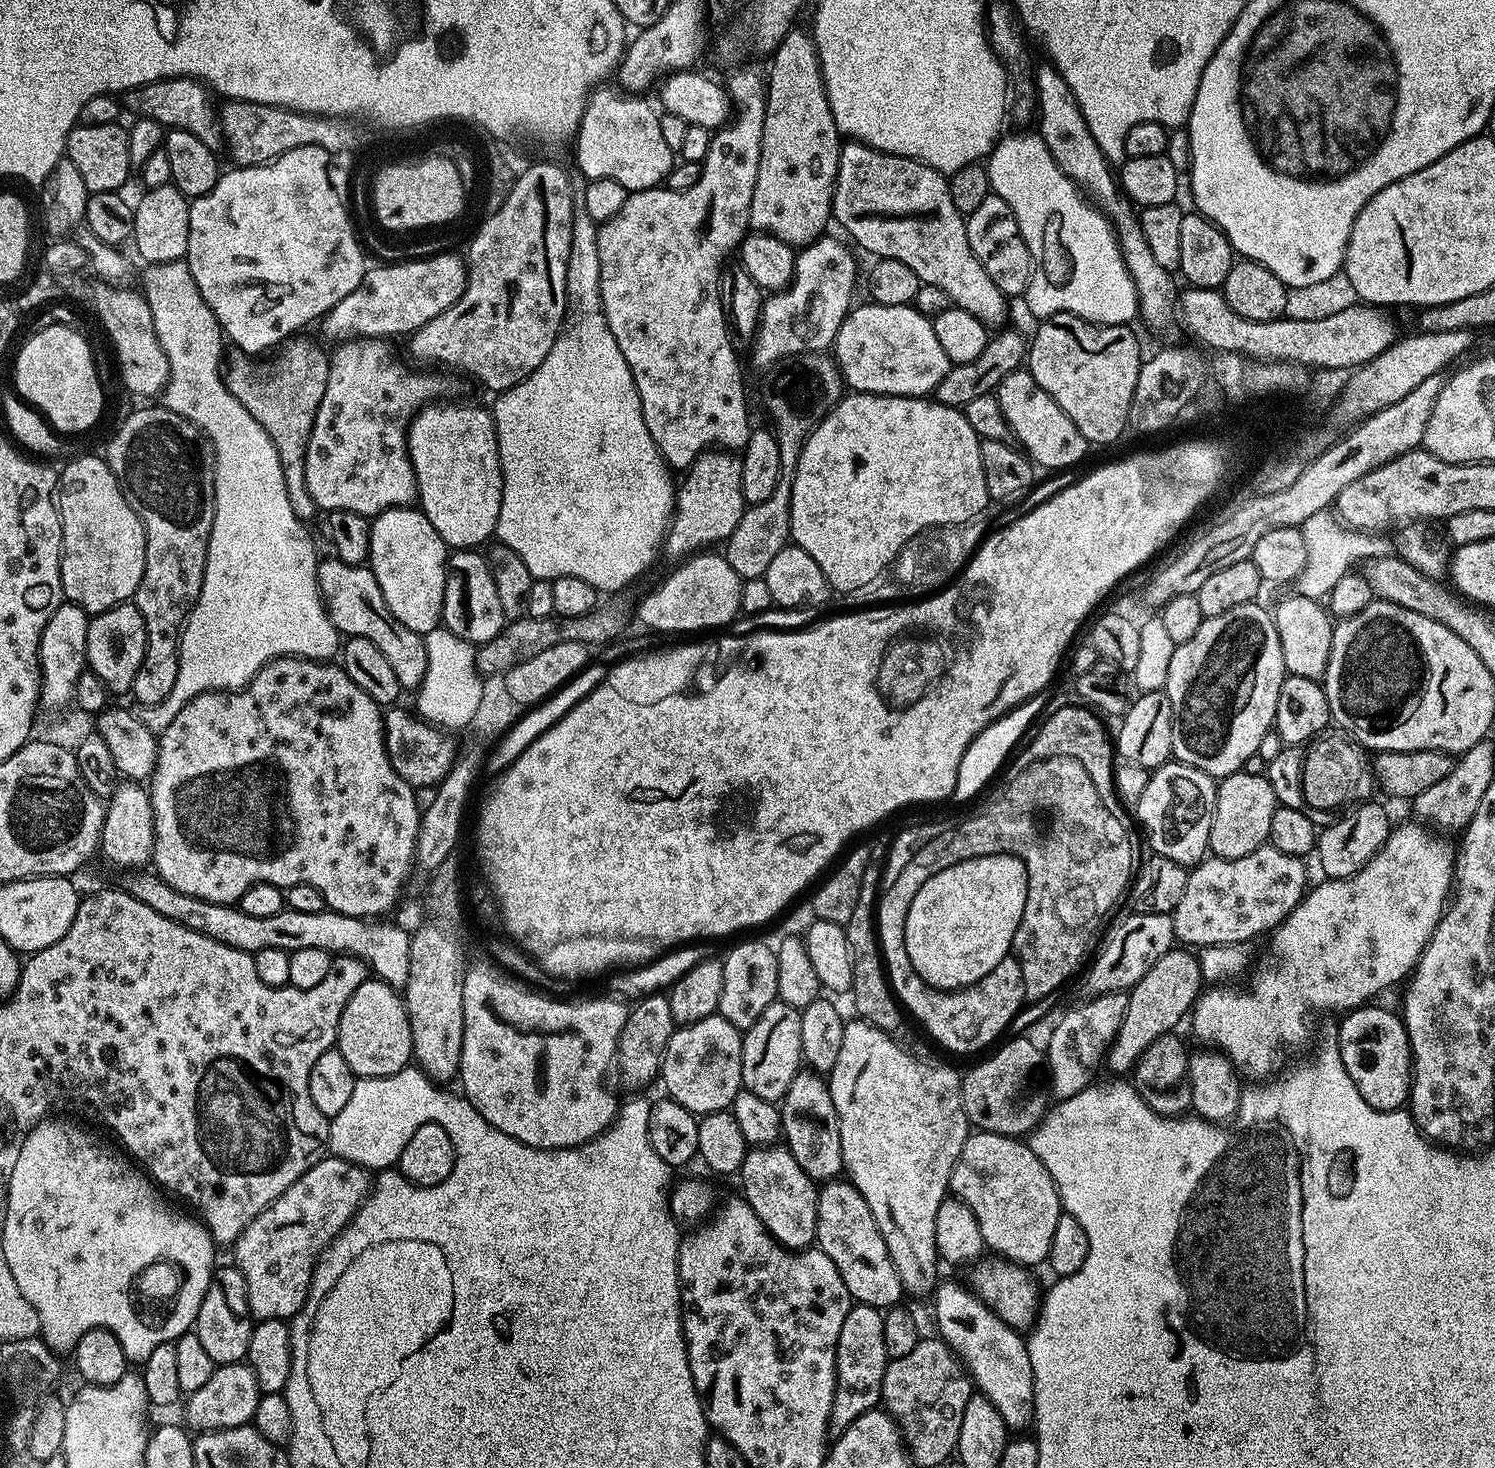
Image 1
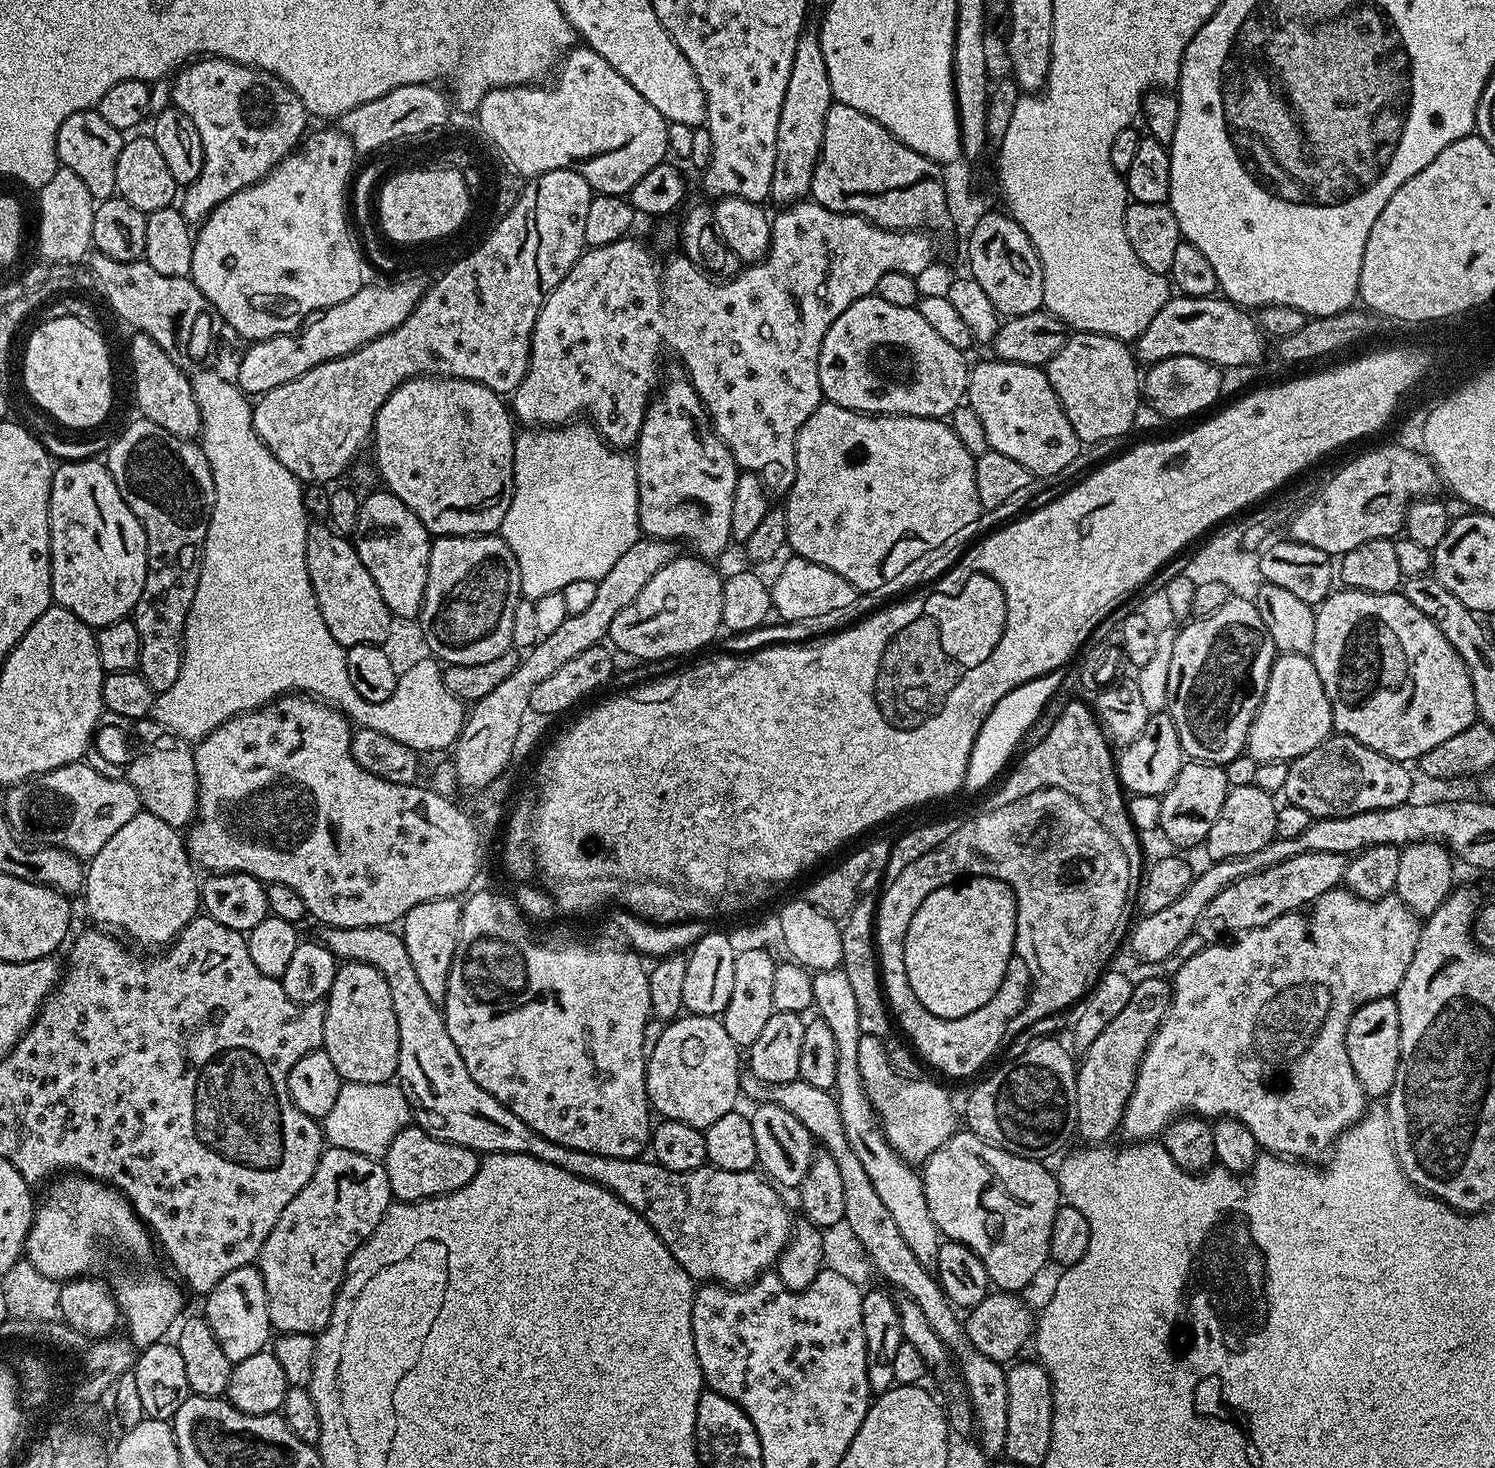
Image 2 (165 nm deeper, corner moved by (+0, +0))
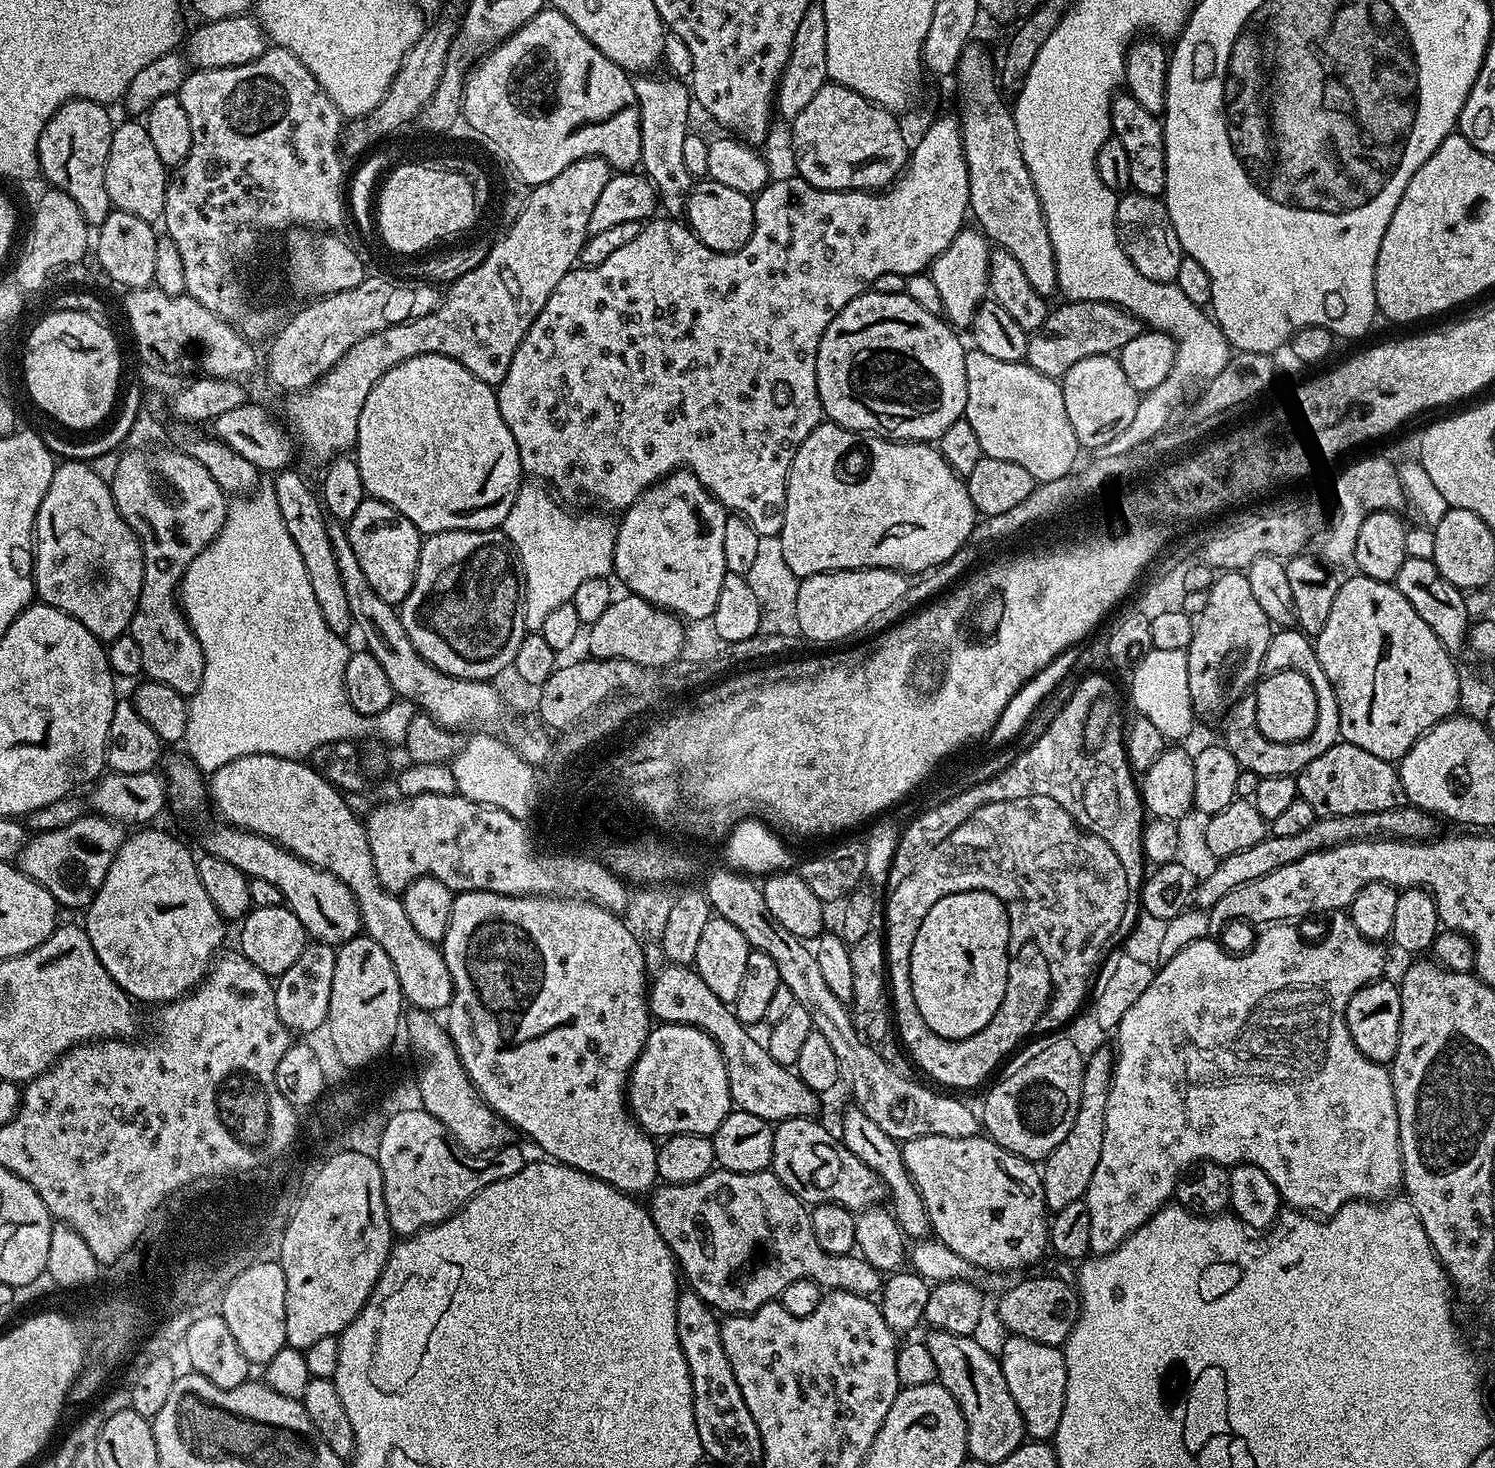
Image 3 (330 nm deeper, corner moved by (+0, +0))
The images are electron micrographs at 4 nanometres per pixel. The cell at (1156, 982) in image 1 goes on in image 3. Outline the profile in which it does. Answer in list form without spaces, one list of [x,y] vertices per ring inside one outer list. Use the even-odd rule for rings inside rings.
[[[1108,1046],[1096,1050],[1084,1061],[1082,1098],[1078,1102],[1078,1115],[1074,1118],[1074,1126],[1070,1126],[1070,1134],[1062,1138],[1060,1145],[1042,1164],[1044,1201],[1049,1213],[1055,1214],[1062,1210],[1062,1206],[1070,1206],[1070,1202],[1078,1202],[1087,1197],[1090,1178],[1094,1178],[1098,1158],[1102,1158],[1102,1134],[1106,1134],[1106,1102],[1112,1085],[1113,1063],[1114,1052]]]

